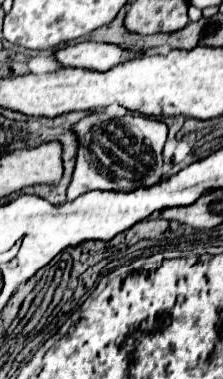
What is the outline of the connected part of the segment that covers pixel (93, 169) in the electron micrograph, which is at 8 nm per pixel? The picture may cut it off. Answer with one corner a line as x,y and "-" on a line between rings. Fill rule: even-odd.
95,112
79,120
73,130
79,136
79,154
67,200
75,200
89,190
129,192
129,180
143,182
143,186
161,182
163,144
167,140
167,126
163,122
145,116
111,118
105,112

